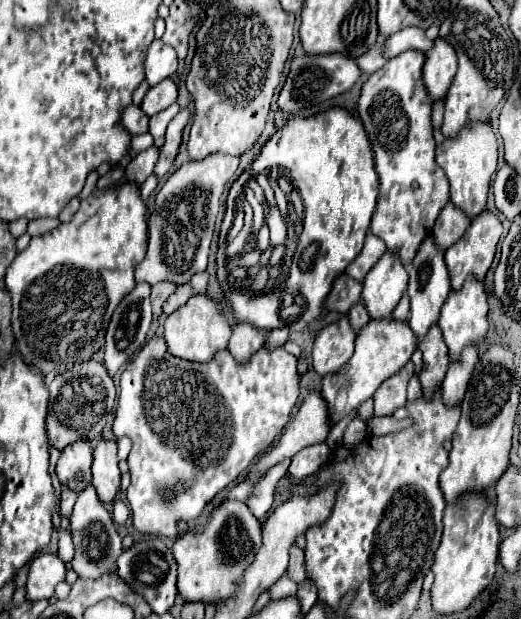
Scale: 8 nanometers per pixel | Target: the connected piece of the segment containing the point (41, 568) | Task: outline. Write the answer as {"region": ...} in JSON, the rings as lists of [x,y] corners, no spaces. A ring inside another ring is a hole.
{"region":[[[40,554],[30,562],[26,598],[32,602],[54,596],[54,586],[66,576],[64,562],[56,554]]]}

